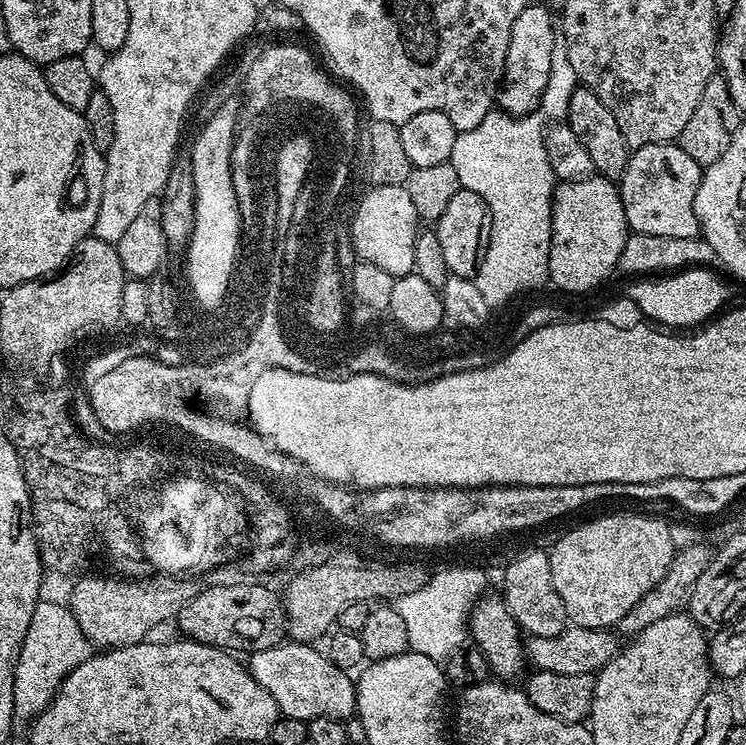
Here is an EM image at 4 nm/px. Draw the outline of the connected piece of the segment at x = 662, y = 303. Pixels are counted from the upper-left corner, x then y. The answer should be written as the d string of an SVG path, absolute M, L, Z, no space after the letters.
M697 266L657 278L640 278L631 281L624 294L653 323L663 327L696 328L713 319L726 306L724 304L730 296L730 288L724 280L726 278L712 270Z

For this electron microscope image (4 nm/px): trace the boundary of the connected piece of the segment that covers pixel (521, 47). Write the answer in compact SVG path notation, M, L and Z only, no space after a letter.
M530 2L514 18L514 26L510 30L510 46L506 50L504 78L498 92L498 104L512 116L524 116L527 112L537 111L542 94L546 90L546 82L550 76L550 49L554 46L554 30L557 25L552 16L536 2Z

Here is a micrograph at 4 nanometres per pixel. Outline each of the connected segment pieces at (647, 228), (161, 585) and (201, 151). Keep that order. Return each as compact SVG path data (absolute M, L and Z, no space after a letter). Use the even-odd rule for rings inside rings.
M679 143L647 144L629 155L628 165L618 178L622 210L626 210L626 222L632 232L661 235L673 238L700 236L700 223L694 214L694 194L700 185L702 166L680 148Z
M98 576L80 579L72 588L68 605L84 636L100 648L139 644L149 637L147 634L154 626L175 619L182 606L196 598L203 588L201 581L156 577L146 582L124 582Z
M232 104L215 116L212 124L204 128L204 136L193 145L192 169L194 170L194 230L188 243L186 257L186 288L197 304L216 304L224 283L228 281L228 264L240 250L240 211L235 186L232 181L232 137L234 110ZM188 280L188 284L187 284Z

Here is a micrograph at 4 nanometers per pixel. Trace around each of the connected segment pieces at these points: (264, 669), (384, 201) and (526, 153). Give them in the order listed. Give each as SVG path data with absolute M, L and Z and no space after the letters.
M281 642L247 657L246 667L252 677L274 698L281 716L305 722L316 716L345 722L353 719L356 711L356 686L345 669L334 666L323 651L311 643Z
M372 186L356 204L351 221L352 248L355 255L366 262L374 262L391 276L407 276L414 266L414 248L418 233L418 217L414 201L404 188L398 186Z
M491 119L483 120L479 128L473 132L462 132L457 135L454 142L454 150L452 151L452 158L450 163L454 166L454 170L460 179L461 188L469 188L474 190L474 194L482 194L482 198L486 202L486 206L490 210L490 218L492 219L492 229L490 230L490 242L488 249L484 255L484 261L480 263L480 269L476 271L475 282L478 288L484 288L482 298L486 298L489 306L496 306L496 304L504 304L511 298L515 292L524 292L527 288L536 288L540 283L545 283L548 280L548 259L550 258L550 234L552 233L552 193L556 191L558 183L556 175L552 172L552 167L548 161L548 151L544 145L545 133L541 132L495 132L492 129L493 121Z

